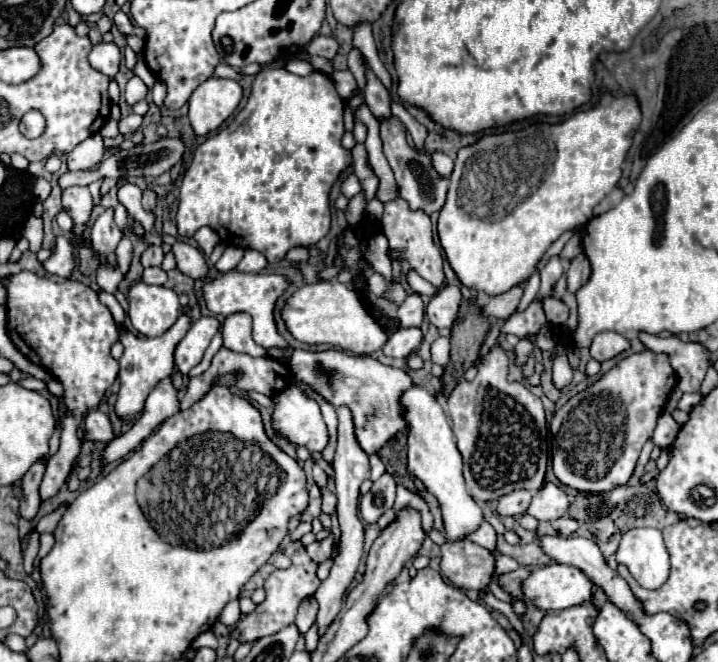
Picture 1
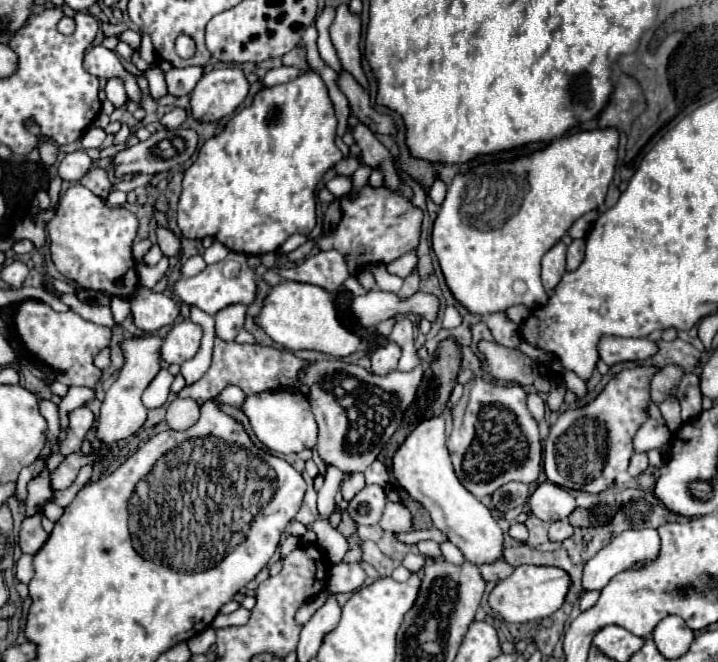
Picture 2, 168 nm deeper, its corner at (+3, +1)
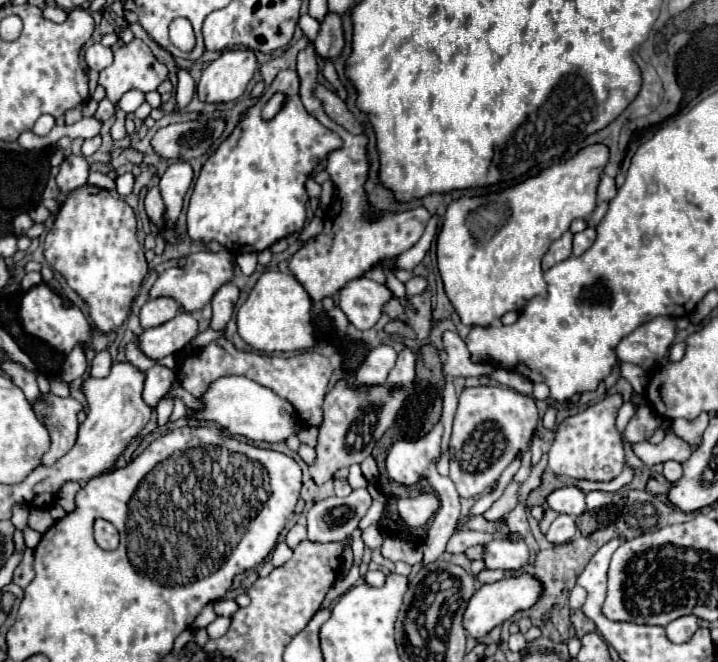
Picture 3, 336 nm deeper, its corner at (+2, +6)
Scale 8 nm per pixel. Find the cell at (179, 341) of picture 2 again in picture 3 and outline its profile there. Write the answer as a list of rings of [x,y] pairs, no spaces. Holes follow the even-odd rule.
[[[183,311],[159,327],[145,329],[139,337],[139,345],[147,357],[161,361],[169,353],[181,351],[187,343],[197,337],[197,333],[197,319],[191,313]]]

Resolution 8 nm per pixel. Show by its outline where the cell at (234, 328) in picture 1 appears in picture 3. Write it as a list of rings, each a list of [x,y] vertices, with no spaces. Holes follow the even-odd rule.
[[[233,283],[223,285],[211,299],[211,307],[213,307],[213,319],[211,319],[211,327],[213,329],[225,329],[225,325],[229,323],[229,319],[233,317],[233,309],[237,305],[239,299],[239,287]]]

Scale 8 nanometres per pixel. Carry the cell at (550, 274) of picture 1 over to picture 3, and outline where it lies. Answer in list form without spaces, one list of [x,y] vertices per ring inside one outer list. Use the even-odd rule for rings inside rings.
[[[567,231],[561,239],[557,239],[549,247],[549,251],[543,257],[543,271],[547,271],[547,269],[551,269],[551,265],[555,265],[559,261],[565,261],[567,257],[571,257],[571,241],[573,241],[573,233]]]

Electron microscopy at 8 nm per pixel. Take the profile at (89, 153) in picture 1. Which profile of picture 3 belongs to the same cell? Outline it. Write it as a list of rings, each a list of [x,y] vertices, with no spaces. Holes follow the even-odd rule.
[[[69,155],[61,165],[61,171],[57,175],[57,185],[67,195],[69,191],[85,185],[87,175],[89,175],[89,163],[85,161],[85,157],[83,155]]]

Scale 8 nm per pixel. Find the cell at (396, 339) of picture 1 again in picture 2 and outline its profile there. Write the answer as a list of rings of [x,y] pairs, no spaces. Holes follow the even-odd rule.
[[[386,344],[378,350],[372,352],[370,360],[372,360],[372,366],[370,366],[370,372],[378,374],[378,376],[386,376],[390,374],[392,370],[396,370],[396,364],[398,364],[398,358],[400,358],[400,350],[398,346],[394,344]]]

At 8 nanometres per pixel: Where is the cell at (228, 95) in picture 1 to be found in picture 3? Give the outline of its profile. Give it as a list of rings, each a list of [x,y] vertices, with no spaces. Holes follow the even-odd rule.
[[[249,49],[225,51],[219,59],[211,61],[201,75],[197,95],[207,103],[229,103],[239,99],[253,73],[257,71],[255,53]]]

